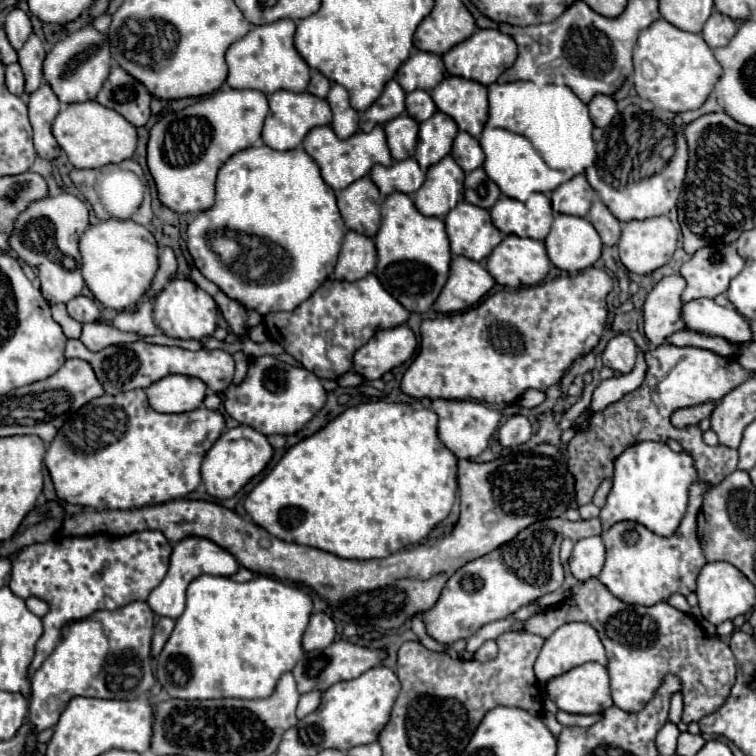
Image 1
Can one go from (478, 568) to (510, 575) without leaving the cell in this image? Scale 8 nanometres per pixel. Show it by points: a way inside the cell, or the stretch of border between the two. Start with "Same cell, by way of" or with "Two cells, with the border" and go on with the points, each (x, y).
Same cell, by way of (496, 566)

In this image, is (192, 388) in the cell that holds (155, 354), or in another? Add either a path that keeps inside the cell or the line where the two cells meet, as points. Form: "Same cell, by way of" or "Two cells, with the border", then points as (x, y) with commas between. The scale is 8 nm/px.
Two cells, with the border (145, 390), (149, 385), (159, 381), (159, 379), (163, 379), (163, 377), (167, 377), (167, 375), (181, 374), (201, 379), (209, 391)

